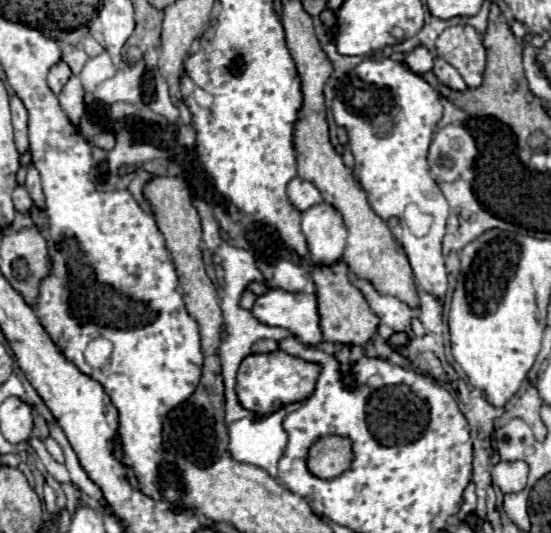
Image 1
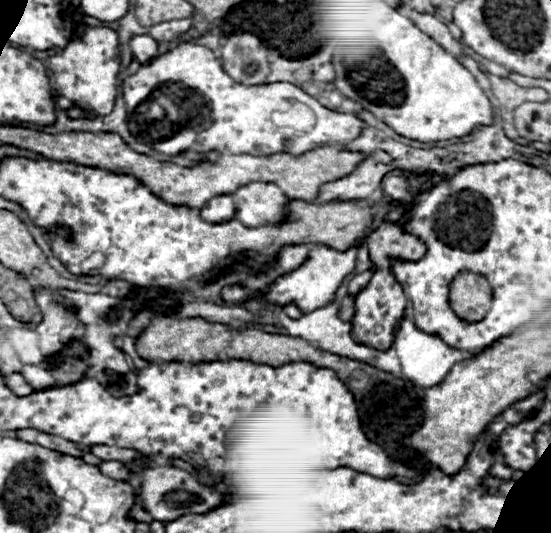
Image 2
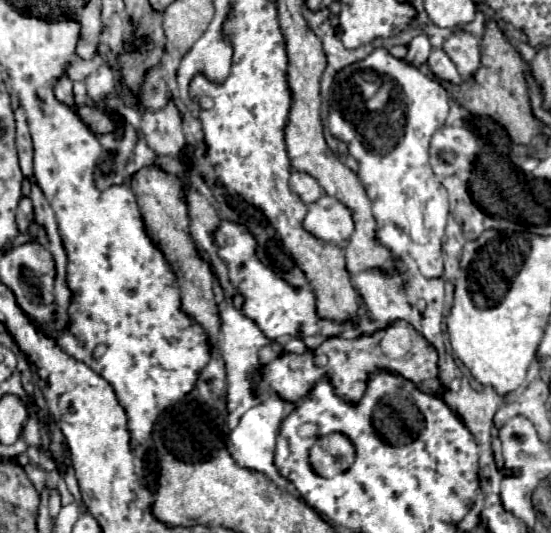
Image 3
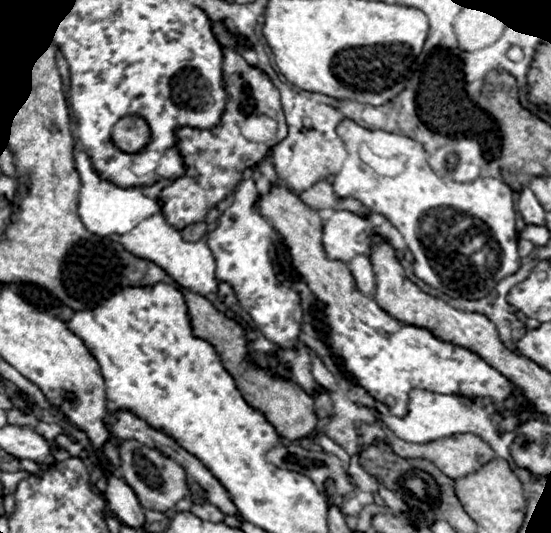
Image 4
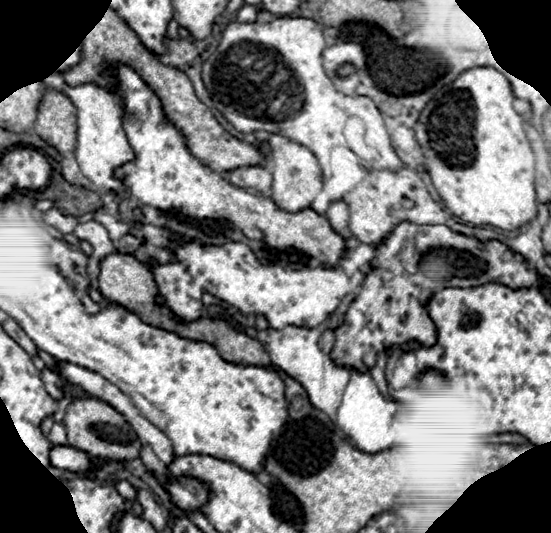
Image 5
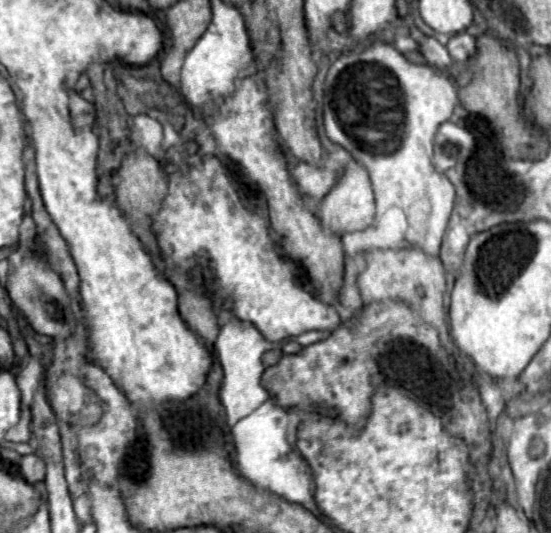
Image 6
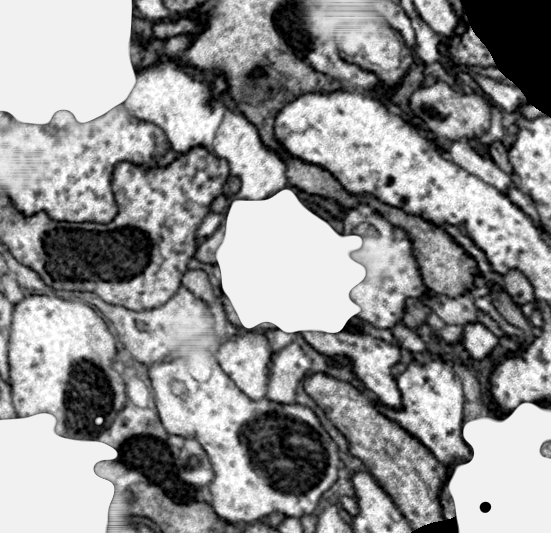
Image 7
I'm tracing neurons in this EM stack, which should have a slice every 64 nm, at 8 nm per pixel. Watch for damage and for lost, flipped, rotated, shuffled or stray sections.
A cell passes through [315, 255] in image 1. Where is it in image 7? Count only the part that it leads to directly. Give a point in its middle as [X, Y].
[243, 358]

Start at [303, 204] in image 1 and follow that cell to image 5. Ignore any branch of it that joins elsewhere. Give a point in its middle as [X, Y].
[260, 179]

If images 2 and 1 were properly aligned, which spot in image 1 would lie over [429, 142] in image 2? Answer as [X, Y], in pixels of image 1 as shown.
[453, 353]

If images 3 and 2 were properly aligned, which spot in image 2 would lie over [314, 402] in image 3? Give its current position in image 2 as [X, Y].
[415, 289]

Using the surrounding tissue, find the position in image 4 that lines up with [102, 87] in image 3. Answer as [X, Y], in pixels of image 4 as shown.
[360, 501]

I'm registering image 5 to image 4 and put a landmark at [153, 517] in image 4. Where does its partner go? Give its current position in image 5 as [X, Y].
[53, 433]

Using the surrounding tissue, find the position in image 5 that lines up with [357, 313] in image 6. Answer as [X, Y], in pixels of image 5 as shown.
[369, 255]

